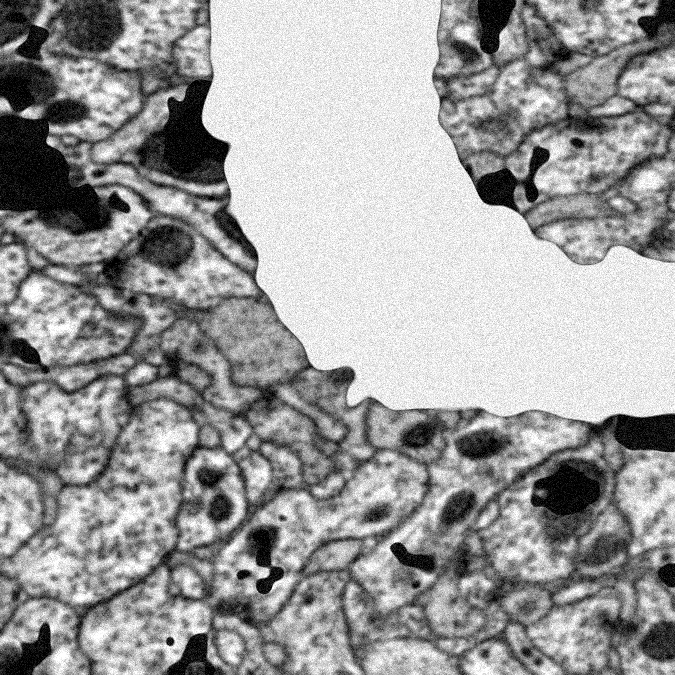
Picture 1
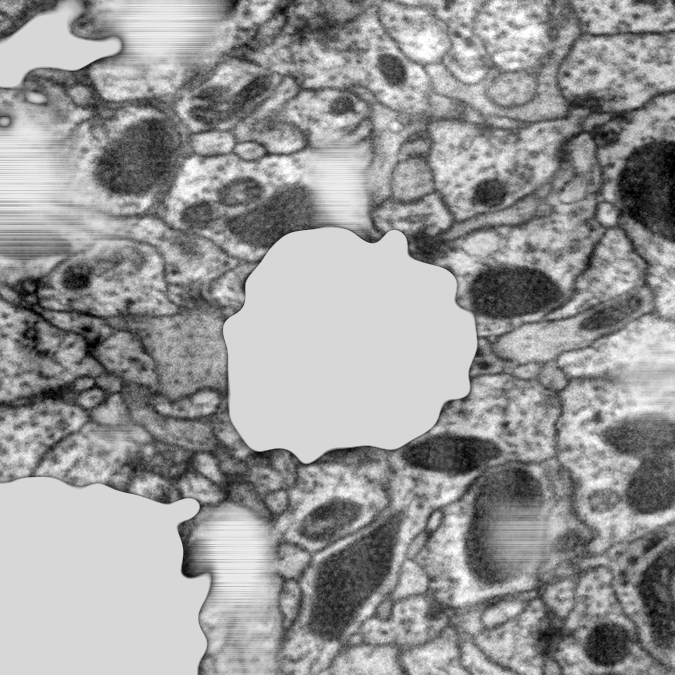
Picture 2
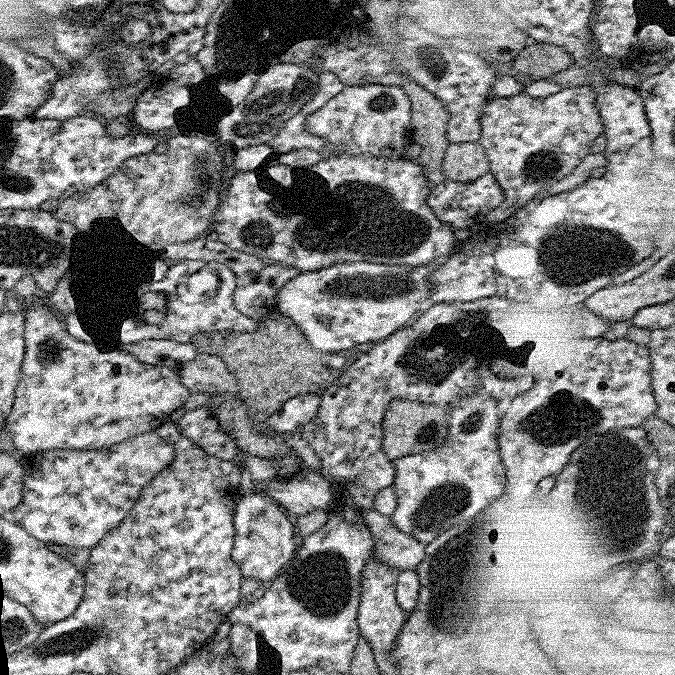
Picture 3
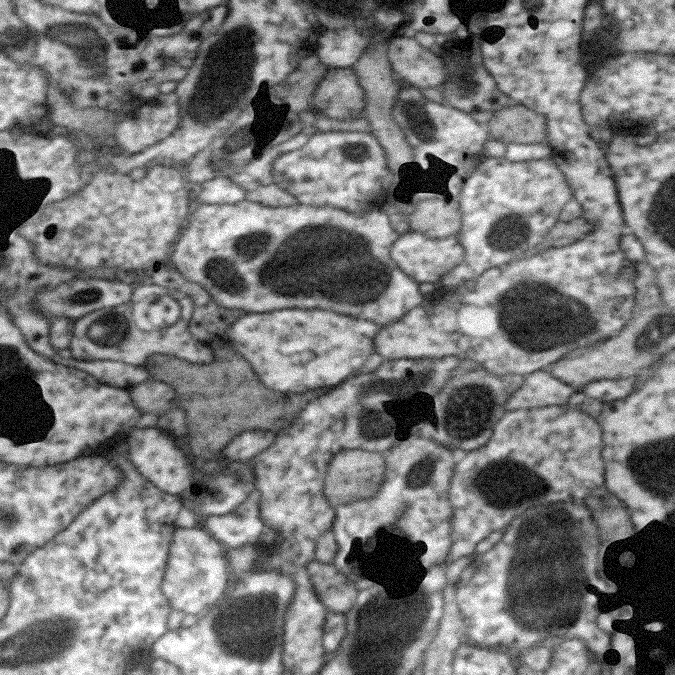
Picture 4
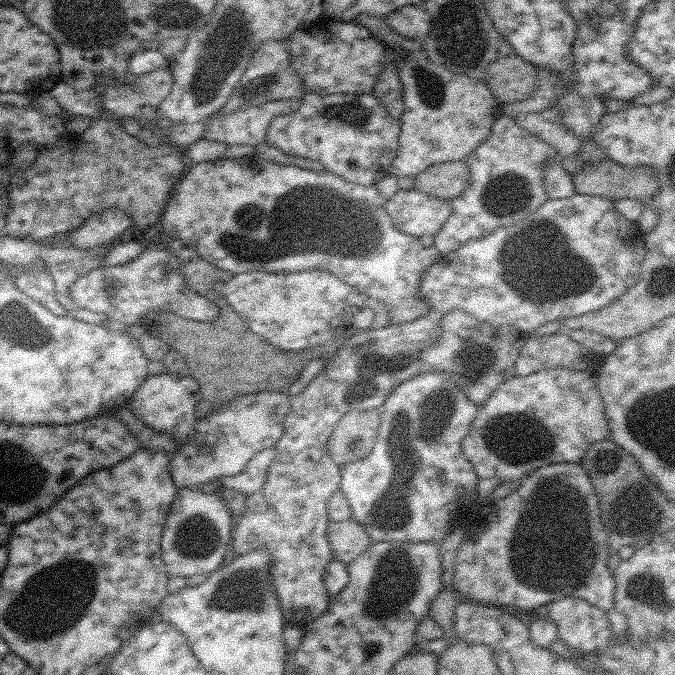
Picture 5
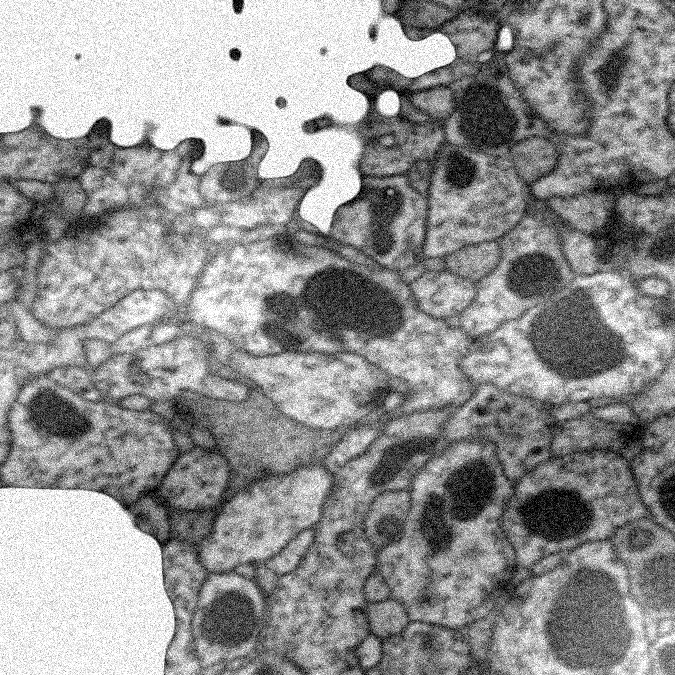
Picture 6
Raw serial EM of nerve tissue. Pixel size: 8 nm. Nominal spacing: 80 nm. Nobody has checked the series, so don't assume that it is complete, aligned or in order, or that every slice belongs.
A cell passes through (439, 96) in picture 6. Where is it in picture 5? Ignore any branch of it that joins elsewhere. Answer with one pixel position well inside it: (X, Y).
(411, 21)

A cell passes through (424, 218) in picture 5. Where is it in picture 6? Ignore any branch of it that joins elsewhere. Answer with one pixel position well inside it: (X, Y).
(440, 294)

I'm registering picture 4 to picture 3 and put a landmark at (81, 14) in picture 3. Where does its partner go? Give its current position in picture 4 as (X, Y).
(71, 30)

